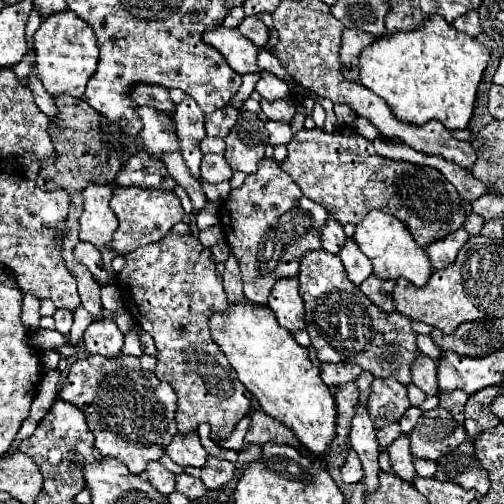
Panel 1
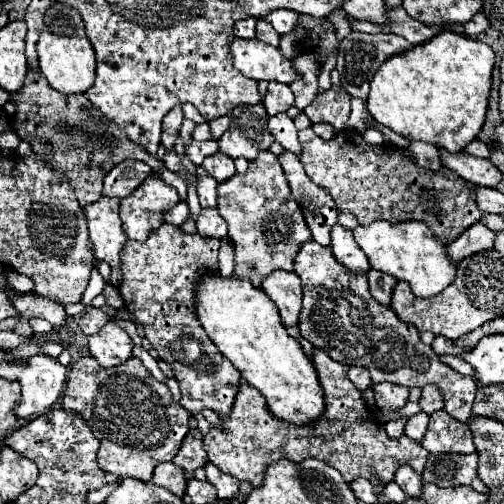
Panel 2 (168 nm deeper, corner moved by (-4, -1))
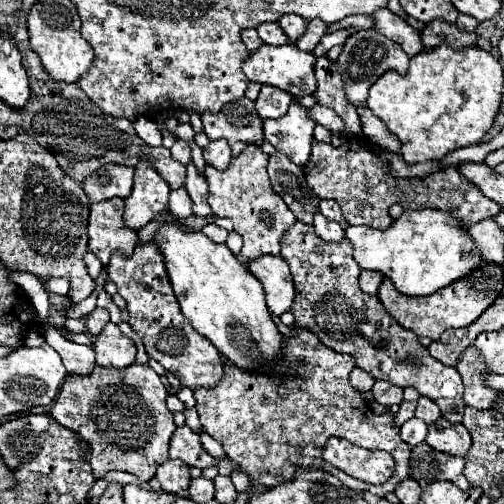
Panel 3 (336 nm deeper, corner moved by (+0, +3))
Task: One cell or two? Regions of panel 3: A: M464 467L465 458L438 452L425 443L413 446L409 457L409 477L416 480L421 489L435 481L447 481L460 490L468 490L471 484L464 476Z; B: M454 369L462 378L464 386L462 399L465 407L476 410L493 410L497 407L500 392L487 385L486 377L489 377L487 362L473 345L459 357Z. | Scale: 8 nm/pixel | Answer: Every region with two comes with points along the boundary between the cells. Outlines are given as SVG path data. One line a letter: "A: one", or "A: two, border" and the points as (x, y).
A: one
B: one

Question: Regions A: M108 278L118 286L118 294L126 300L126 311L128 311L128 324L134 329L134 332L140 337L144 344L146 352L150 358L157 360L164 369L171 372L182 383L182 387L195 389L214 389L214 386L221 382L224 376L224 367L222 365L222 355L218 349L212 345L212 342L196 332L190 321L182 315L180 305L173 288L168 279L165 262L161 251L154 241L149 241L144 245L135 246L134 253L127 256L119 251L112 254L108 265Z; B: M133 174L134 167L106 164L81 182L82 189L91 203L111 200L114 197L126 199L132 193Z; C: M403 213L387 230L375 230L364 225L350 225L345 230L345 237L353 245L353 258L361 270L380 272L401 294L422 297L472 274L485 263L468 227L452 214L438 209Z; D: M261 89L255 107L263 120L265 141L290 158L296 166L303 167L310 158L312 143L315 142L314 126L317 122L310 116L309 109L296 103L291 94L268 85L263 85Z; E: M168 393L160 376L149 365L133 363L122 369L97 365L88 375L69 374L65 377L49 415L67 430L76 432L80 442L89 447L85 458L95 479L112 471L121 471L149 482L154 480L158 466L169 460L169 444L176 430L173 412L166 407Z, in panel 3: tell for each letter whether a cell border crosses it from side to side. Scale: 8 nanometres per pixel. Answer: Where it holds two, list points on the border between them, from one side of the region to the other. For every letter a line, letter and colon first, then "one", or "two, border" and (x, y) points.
A: one
B: one
C: one
D: two, border (293, 100), (281, 116), (267, 118), (263, 121)
E: one

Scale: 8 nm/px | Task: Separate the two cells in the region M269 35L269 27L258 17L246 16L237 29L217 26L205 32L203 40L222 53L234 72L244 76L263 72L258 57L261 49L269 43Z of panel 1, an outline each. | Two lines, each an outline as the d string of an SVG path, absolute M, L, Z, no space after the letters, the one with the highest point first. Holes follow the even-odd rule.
M246 16L237 29L259 49L265 48L269 43L269 27L256 16Z
M217 26L214 30L205 32L203 40L222 53L227 65L230 65L230 68L240 76L263 72L258 63L261 49L242 35L239 29Z

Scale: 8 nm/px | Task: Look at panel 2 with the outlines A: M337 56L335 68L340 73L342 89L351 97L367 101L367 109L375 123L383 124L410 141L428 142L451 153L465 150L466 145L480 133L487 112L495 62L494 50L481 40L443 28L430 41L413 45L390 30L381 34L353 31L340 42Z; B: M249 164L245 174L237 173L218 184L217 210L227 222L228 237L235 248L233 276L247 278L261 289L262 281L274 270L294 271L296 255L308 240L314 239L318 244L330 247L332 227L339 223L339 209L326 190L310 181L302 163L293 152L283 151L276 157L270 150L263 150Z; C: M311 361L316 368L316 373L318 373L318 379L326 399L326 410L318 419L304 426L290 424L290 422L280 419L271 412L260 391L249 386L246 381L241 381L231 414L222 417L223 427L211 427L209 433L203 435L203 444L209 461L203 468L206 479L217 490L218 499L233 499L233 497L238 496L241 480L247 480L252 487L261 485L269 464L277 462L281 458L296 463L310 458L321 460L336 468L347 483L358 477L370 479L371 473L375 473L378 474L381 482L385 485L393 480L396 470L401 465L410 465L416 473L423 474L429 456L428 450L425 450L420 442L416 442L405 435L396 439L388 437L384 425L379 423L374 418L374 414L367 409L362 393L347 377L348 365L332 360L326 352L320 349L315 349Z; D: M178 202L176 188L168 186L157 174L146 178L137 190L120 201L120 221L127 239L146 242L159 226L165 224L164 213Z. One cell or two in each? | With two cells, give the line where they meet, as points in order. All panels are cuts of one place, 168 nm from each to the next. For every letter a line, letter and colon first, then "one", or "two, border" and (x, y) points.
A: two, border (413, 45), (390, 55), (377, 68), (369, 82), (367, 100)
B: two, border (277, 157), (291, 193), (301, 208), (306, 225), (313, 238)
C: two, border (209, 462), (211, 461), (239, 481)
D: one

